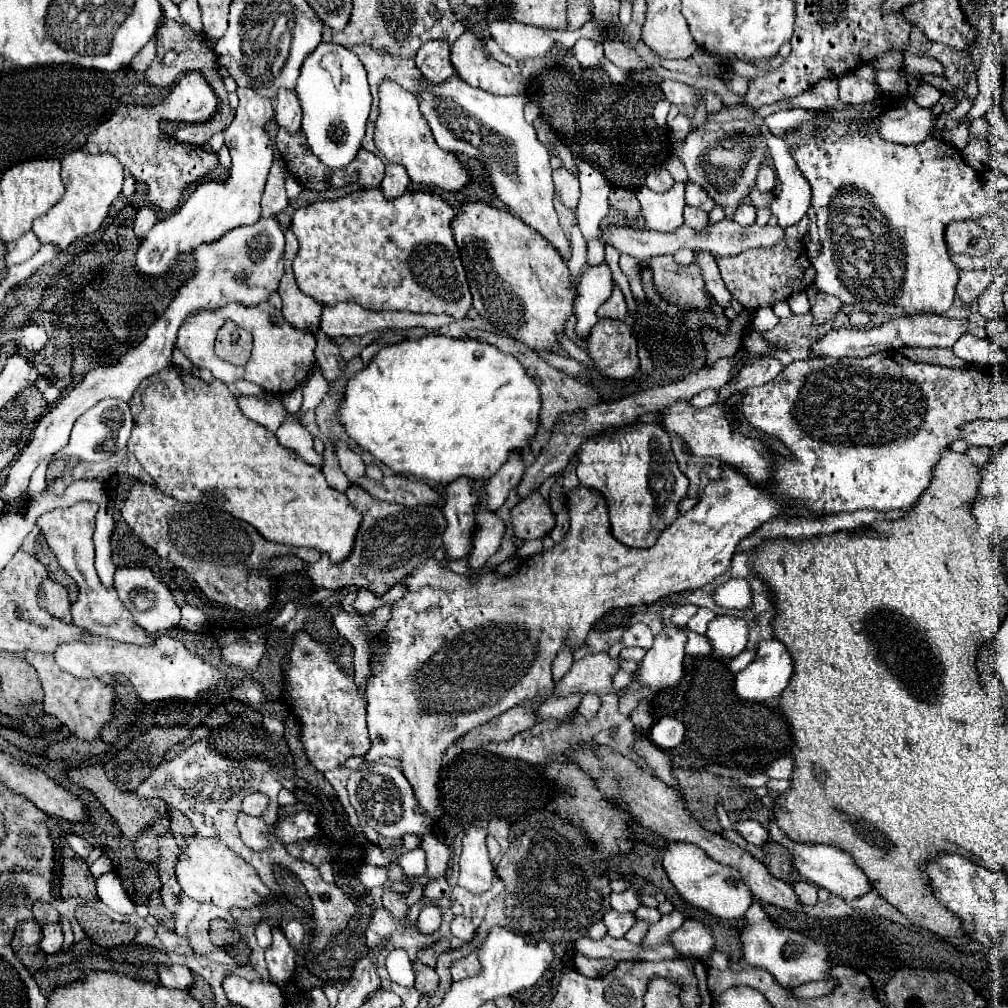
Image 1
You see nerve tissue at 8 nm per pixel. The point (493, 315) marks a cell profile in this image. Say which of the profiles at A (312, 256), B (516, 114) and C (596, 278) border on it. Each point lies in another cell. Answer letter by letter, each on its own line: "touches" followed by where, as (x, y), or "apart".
A: touches (461, 258)
B: touches (538, 232)
C: touches (575, 298)

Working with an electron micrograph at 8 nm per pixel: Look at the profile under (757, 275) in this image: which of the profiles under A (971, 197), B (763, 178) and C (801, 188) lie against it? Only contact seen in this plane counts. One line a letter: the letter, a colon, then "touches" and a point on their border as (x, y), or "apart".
A: touches (815, 269)
B: apart
C: touches (796, 223)

